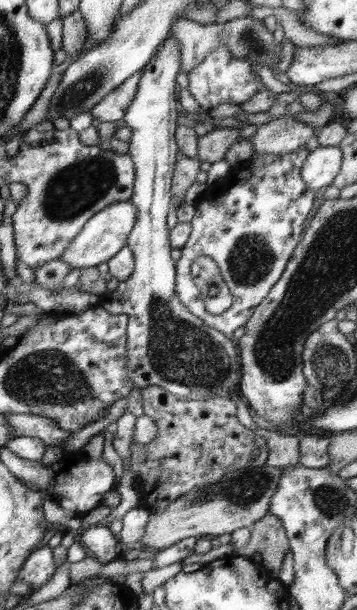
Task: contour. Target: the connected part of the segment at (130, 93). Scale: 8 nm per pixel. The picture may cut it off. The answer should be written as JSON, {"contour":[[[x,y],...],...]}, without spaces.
{"contour":[[[132,75],[126,82],[106,95],[90,111],[92,117],[100,122],[118,122],[125,117],[126,109],[134,100],[141,75]]]}

